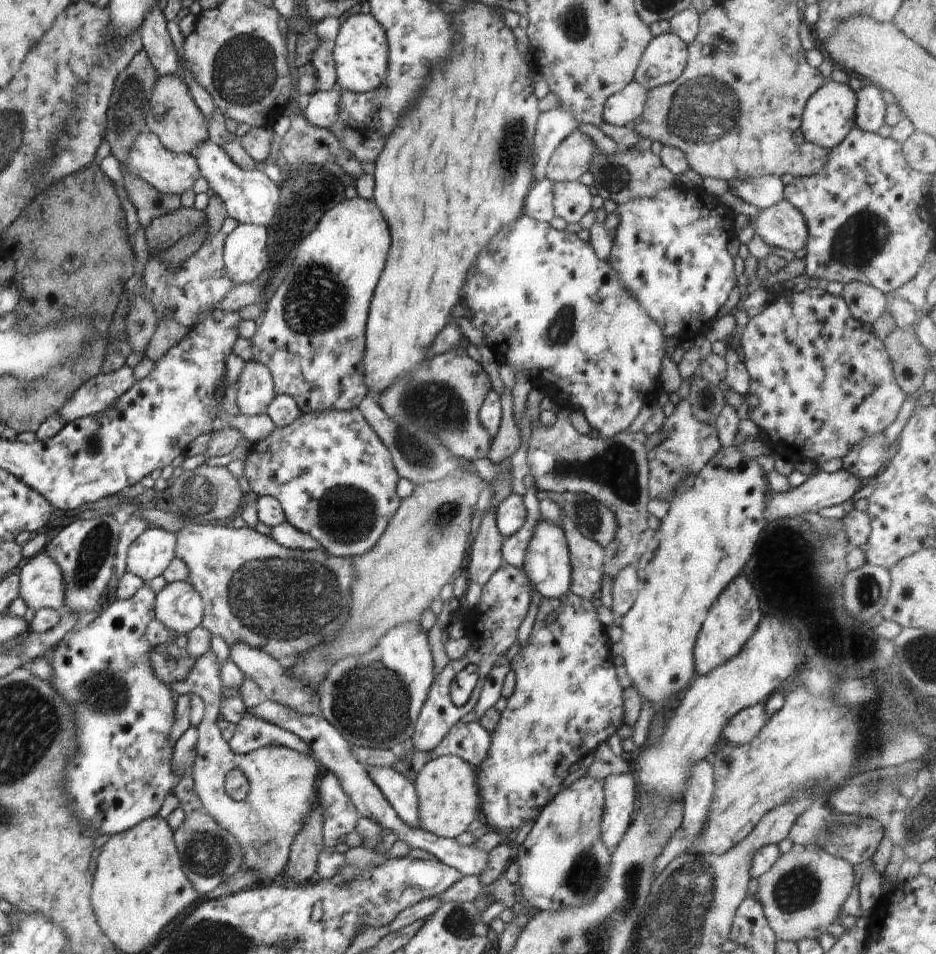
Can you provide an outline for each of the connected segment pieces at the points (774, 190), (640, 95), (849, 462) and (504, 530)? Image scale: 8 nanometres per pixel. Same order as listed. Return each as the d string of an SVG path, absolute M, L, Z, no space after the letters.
M774 175L734 180L729 182L729 186L736 197L761 210L784 200L786 190L781 178Z
M630 82L624 90L612 94L603 109L603 122L614 126L631 128L645 112L647 90L638 82Z
M876 434L856 444L842 459L843 469L860 480L875 477L887 463L887 448L883 434Z
M512 493L496 508L496 525L503 539L516 534L526 521L526 508L522 497Z

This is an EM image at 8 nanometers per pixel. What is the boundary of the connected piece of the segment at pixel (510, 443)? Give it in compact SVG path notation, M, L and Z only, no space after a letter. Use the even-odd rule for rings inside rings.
M505 387L500 394L500 400L503 411L500 430L496 434L496 438L492 439L487 455L492 464L498 464L508 456L512 457L516 448L521 445L519 428L516 426L514 416L512 416L512 390Z

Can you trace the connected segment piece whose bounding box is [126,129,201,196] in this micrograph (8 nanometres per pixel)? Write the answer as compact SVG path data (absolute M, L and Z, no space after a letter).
M143 131L137 142L130 150L129 161L126 162L126 170L130 174L136 174L144 182L150 184L161 194L181 196L186 190L193 188L194 182L201 177L200 166L196 158L191 154L174 154L164 147L162 140L149 132Z

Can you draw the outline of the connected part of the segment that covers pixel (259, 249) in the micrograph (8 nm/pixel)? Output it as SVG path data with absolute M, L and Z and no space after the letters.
M240 223L225 238L224 268L234 286L255 281L268 266L267 228Z

